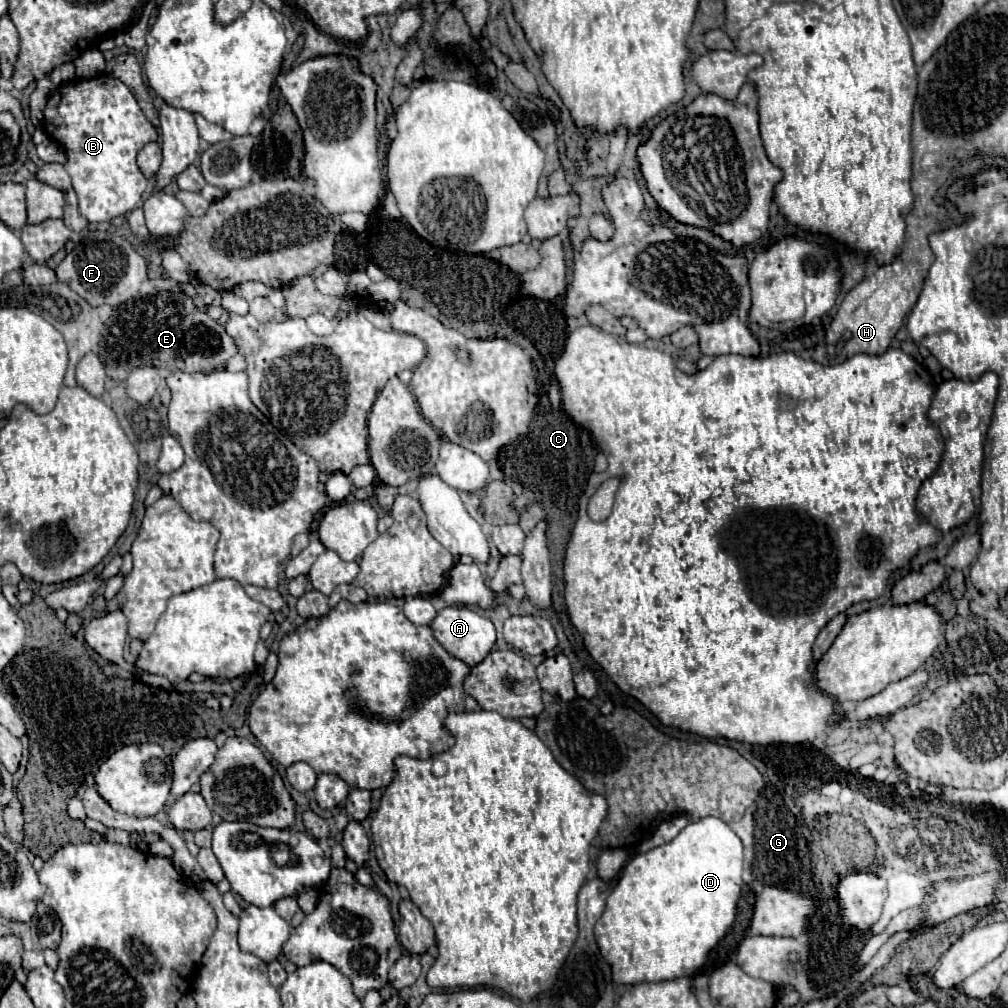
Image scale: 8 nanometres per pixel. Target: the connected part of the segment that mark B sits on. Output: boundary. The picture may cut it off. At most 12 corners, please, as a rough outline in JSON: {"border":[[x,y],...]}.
{"border":[[121,80],[61,84],[43,128],[91,224],[143,204],[157,130]]}

